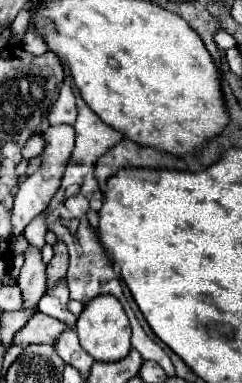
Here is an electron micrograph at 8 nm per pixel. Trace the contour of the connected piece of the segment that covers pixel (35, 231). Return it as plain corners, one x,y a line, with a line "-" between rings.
38,214
28,226
26,226
26,232
24,232
24,236
26,236
26,240
32,244
32,246
44,246
46,242
44,242
44,234
46,234
46,222
42,220
42,214

